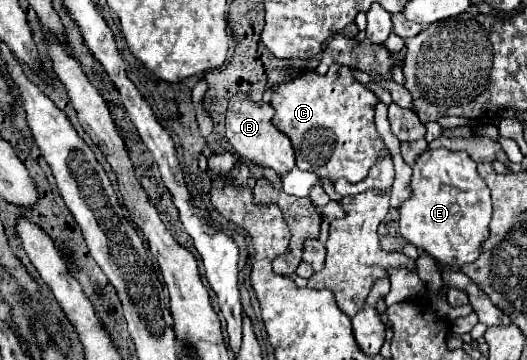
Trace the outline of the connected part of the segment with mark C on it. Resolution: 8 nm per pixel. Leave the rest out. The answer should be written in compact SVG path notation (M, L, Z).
M332 65L326 75L318 75L316 71L300 73L296 79L280 83L276 89L276 95L272 97L272 107L274 107L274 117L272 123L276 129L280 129L284 135L290 137L292 147L296 151L296 165L304 171L312 171L320 179L328 179L336 183L336 179L344 177L350 183L358 183L366 179L370 167L378 163L380 159L388 157L390 151L384 145L382 137L376 131L374 125L374 109L380 99L366 89L362 83L358 83L352 75L350 67L340 67Z

